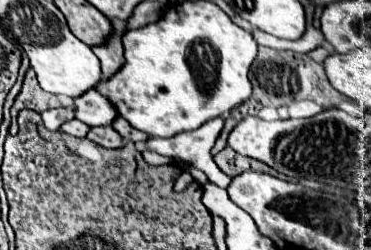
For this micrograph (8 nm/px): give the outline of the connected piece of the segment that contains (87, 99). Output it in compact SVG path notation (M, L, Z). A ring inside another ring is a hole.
M93 88L75 100L75 116L87 126L111 126L119 114L117 108Z

